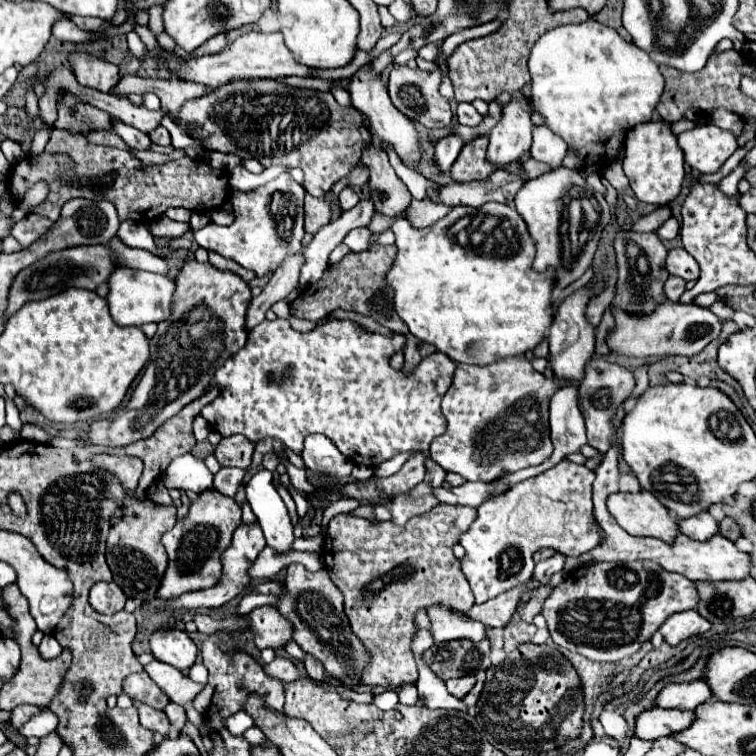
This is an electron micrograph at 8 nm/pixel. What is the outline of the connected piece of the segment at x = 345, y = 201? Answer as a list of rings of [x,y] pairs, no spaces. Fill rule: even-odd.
[[[344,188],[344,190],[340,192],[338,200],[340,200],[340,208],[342,208],[342,210],[350,210],[350,208],[354,208],[354,206],[358,204],[358,194],[356,194],[352,188]]]

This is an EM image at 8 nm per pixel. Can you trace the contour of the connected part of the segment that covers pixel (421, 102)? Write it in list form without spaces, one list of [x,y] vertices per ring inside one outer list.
[[[394,66],[392,72],[390,72],[390,82],[388,82],[390,100],[410,120],[420,122],[426,128],[446,128],[452,120],[452,110],[450,110],[448,100],[438,92],[440,78],[442,78],[440,70],[424,72],[420,68],[412,70],[408,66]]]

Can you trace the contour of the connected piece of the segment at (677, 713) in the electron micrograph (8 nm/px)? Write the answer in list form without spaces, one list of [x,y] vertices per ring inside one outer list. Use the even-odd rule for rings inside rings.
[[[662,708],[644,710],[636,716],[634,736],[642,740],[670,736],[672,732],[678,732],[690,726],[692,720],[694,720],[694,714],[684,710],[662,710]]]

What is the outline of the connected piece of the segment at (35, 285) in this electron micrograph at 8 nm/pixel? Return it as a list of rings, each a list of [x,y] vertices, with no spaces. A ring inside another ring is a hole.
[[[72,246],[72,248],[58,250],[58,252],[50,252],[48,256],[40,258],[38,262],[34,262],[32,266],[28,266],[16,274],[16,278],[8,290],[8,306],[4,310],[4,320],[8,320],[26,302],[44,300],[70,286],[96,290],[98,284],[106,282],[106,278],[110,276],[110,270],[114,270],[114,264],[110,260],[106,246]]]

